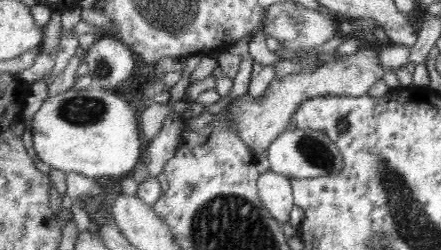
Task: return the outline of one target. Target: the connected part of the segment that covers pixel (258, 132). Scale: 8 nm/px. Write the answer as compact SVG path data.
M369 46L361 47L352 55L337 56L334 60L312 71L291 73L280 79L273 79L260 97L238 96L230 100L223 109L223 115L229 123L229 127L243 139L250 152L256 156L268 151L281 132L287 130L287 126L295 116L301 102L315 96L363 96L377 80L381 79L385 68L377 59L379 48Z

